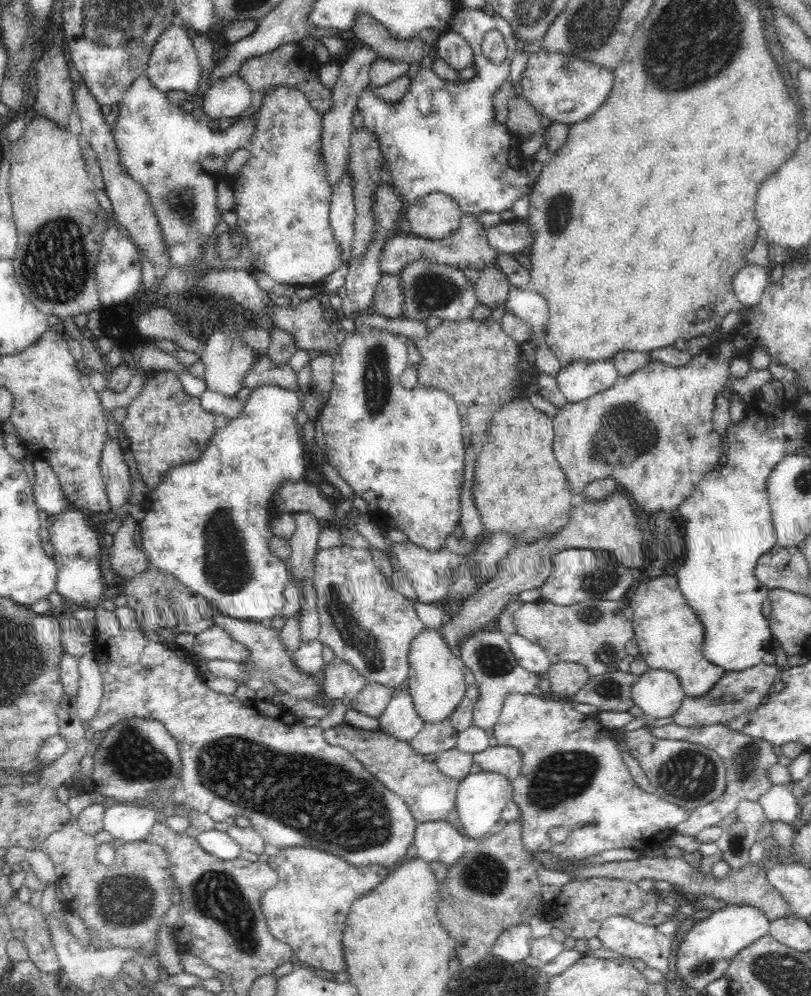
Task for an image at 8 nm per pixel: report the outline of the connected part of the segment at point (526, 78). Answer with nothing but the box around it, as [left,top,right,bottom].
[522,46,613,122]

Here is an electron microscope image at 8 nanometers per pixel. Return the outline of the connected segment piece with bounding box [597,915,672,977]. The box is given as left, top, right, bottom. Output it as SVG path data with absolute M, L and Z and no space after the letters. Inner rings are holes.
M613 915L604 920L602 927L597 932L597 937L604 948L612 950L620 956L626 956L626 958L640 958L647 967L656 968L662 972L662 975L667 976L670 962L672 962L672 938L662 934L654 926L634 922L623 915Z

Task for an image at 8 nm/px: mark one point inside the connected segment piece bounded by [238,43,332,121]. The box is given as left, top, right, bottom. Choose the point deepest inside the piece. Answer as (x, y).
(288, 65)

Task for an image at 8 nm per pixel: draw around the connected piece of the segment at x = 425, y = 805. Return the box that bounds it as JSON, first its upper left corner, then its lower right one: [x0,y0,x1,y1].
[324,724,461,832]

